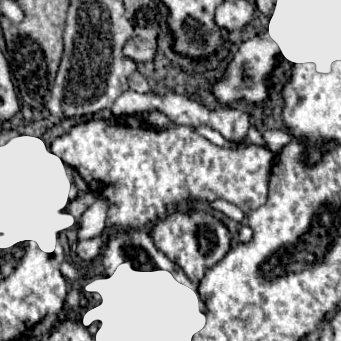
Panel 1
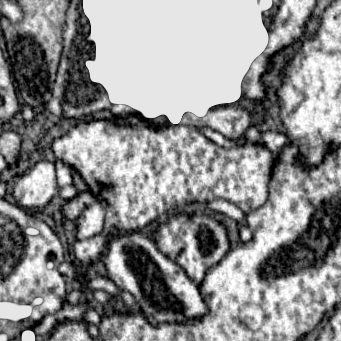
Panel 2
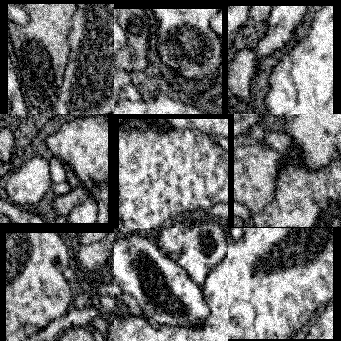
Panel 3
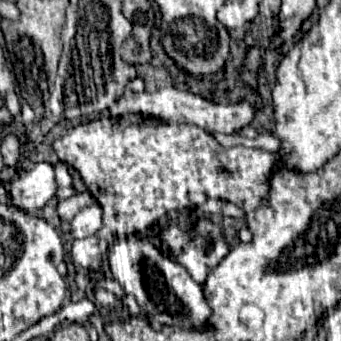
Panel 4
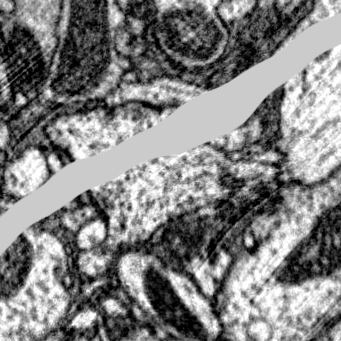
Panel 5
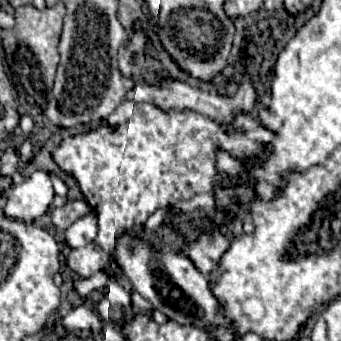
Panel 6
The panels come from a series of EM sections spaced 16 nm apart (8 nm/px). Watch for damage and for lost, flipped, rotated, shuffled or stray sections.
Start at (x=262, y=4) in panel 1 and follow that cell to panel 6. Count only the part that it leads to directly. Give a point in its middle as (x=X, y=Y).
(x=274, y=0)

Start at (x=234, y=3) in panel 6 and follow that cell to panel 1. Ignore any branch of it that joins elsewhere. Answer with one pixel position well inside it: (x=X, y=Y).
(x=231, y=15)

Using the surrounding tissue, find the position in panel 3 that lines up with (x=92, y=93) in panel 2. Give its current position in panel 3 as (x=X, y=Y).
(x=99, y=97)

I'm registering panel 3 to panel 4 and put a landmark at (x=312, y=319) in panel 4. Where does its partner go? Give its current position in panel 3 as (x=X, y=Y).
(x=303, y=316)

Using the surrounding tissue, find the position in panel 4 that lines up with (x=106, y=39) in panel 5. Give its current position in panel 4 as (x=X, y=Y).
(x=111, y=48)

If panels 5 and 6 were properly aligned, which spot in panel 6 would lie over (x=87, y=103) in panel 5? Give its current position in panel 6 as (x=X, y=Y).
(x=91, y=123)

